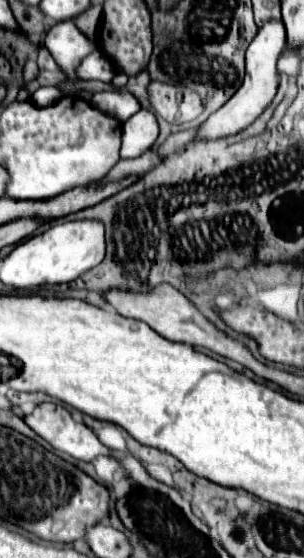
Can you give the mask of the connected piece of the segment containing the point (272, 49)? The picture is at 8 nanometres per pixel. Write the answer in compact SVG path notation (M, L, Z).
M266 22L256 38L252 40L248 52L246 52L246 76L242 86L236 90L236 94L218 110L214 112L208 120L204 120L198 130L196 136L198 140L218 140L218 138L228 138L234 136L242 130L246 130L274 100L276 90L278 90L278 72L276 72L276 60L280 56L280 52L284 50L286 44L286 30L282 22Z

